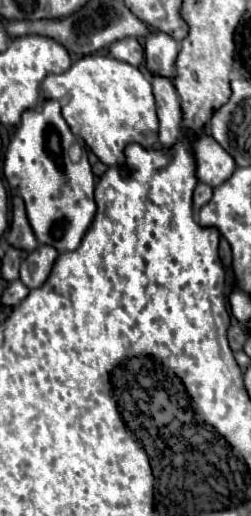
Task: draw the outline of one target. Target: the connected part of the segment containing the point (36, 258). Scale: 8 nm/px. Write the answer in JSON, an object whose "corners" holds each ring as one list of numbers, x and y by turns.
{"corners":[[53,246,35,248,21,264,21,270,19,270,21,282,27,288,39,288,47,280,55,258,57,258,57,250]]}

